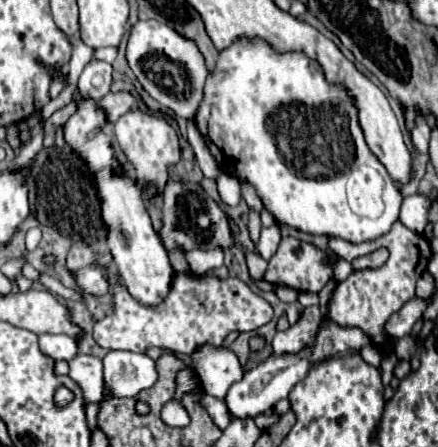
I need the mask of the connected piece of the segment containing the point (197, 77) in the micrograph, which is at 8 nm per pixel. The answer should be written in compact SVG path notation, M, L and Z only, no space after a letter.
M155 19L137 21L129 31L125 57L131 71L139 79L141 87L151 95L151 99L159 101L165 109L177 117L183 117L185 121L195 119L203 99L207 67L193 39L183 39L173 27L167 27Z

